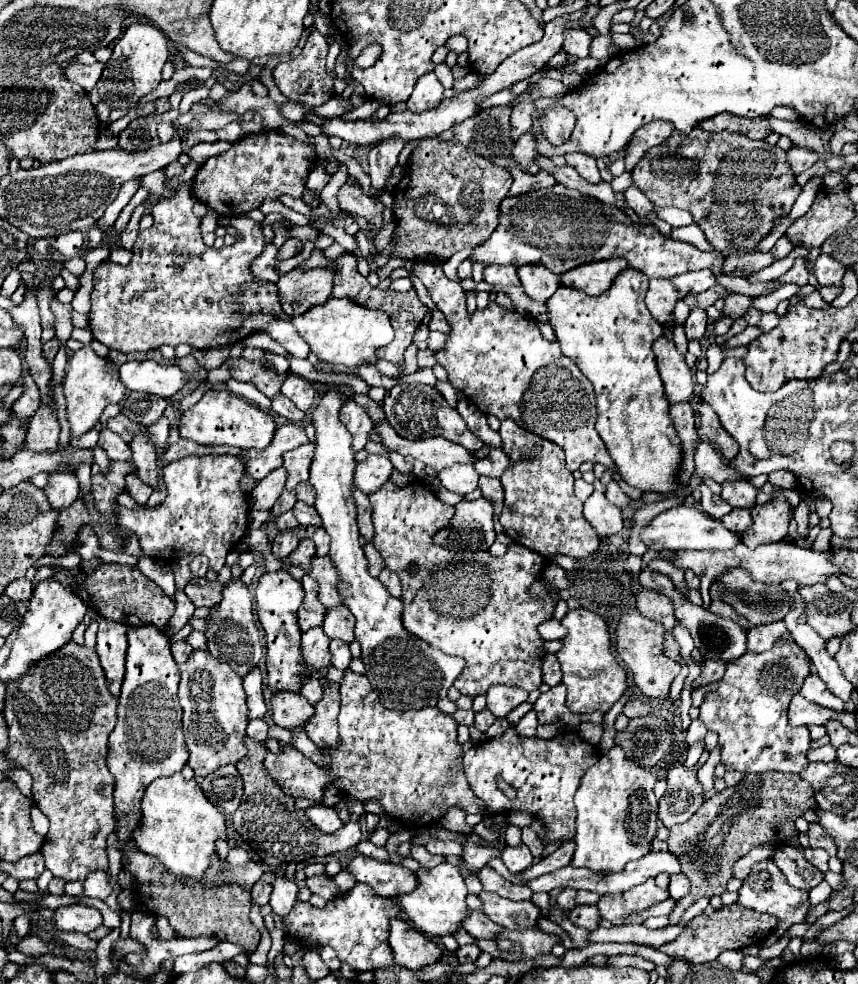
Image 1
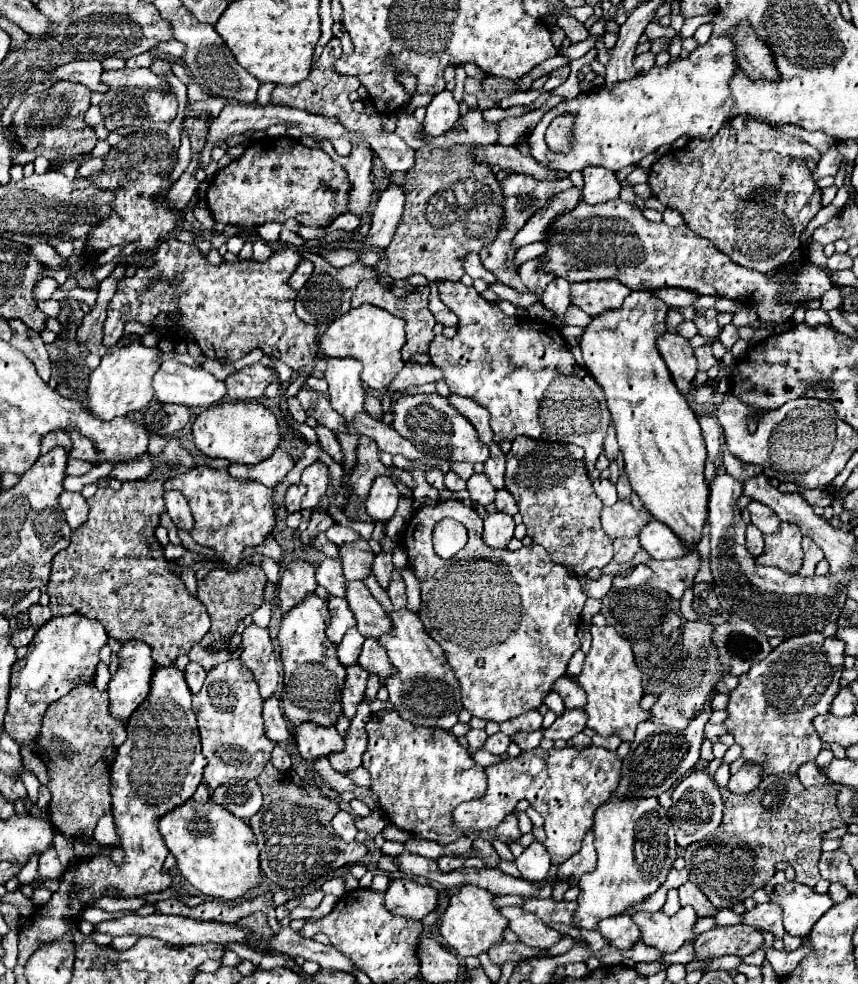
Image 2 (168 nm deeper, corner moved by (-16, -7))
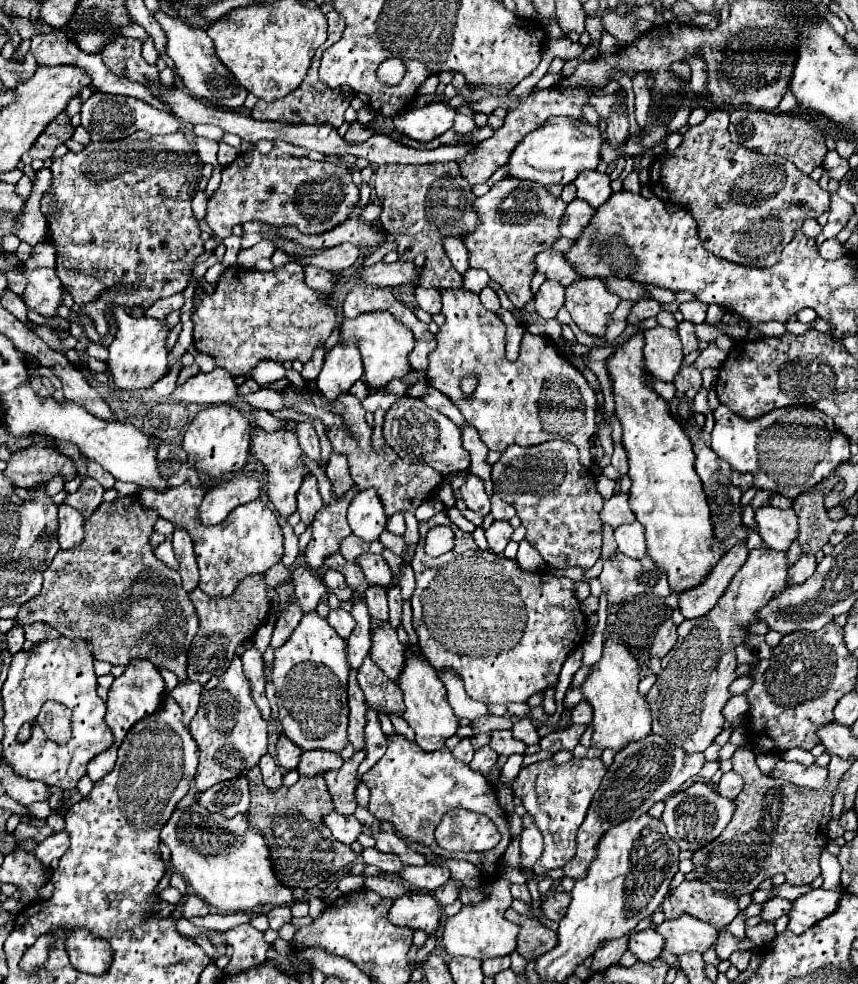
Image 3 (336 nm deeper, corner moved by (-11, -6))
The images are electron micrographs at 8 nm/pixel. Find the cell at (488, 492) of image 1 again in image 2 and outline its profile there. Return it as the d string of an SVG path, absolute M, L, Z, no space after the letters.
M506 489L496 491L496 501L494 501L494 505L498 507L500 513L508 513L508 515L516 515L516 513L518 513L518 505L516 505L516 501L512 499L512 495L510 495Z

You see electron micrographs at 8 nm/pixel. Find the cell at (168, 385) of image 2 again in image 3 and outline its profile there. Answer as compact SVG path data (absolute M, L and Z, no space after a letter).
M215 368L213 372L199 372L191 376L187 382L177 384L171 392L171 398L185 404L199 404L199 406L211 406L211 404L227 404L237 392L237 384L233 382L233 376L227 374L223 368Z

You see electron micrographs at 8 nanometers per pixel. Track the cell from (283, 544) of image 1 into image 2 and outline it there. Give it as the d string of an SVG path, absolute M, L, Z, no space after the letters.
M298 559L298 561L292 561L288 569L282 573L282 579L278 585L282 615L288 613L298 603L302 603L306 595L314 593L314 589L318 587L314 579L314 571L316 571L314 563Z

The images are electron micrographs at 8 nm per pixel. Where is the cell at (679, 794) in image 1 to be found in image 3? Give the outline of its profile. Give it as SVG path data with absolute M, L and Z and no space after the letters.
M693 782L689 788L671 794L665 800L665 810L661 820L667 826L667 834L677 842L681 850L699 850L707 842L715 840L721 830L729 824L735 810L735 802L723 798L717 790L713 790L707 782Z

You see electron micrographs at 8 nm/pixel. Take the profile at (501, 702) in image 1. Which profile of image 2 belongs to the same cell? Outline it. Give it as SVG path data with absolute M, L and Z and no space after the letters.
M536 709L524 713L524 715L516 717L516 719L500 723L500 731L506 733L506 735L514 735L518 731L536 731L540 727L542 727L542 715Z

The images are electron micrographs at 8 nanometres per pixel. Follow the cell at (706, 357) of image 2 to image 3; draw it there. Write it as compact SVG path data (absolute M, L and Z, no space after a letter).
M687 364L687 366L683 366L681 370L679 370L679 374L675 376L675 386L677 386L677 398L681 398L681 396L685 396L685 392L687 392L687 388L691 388L691 386L695 386L695 388L701 388L701 372L693 366L693 364Z

